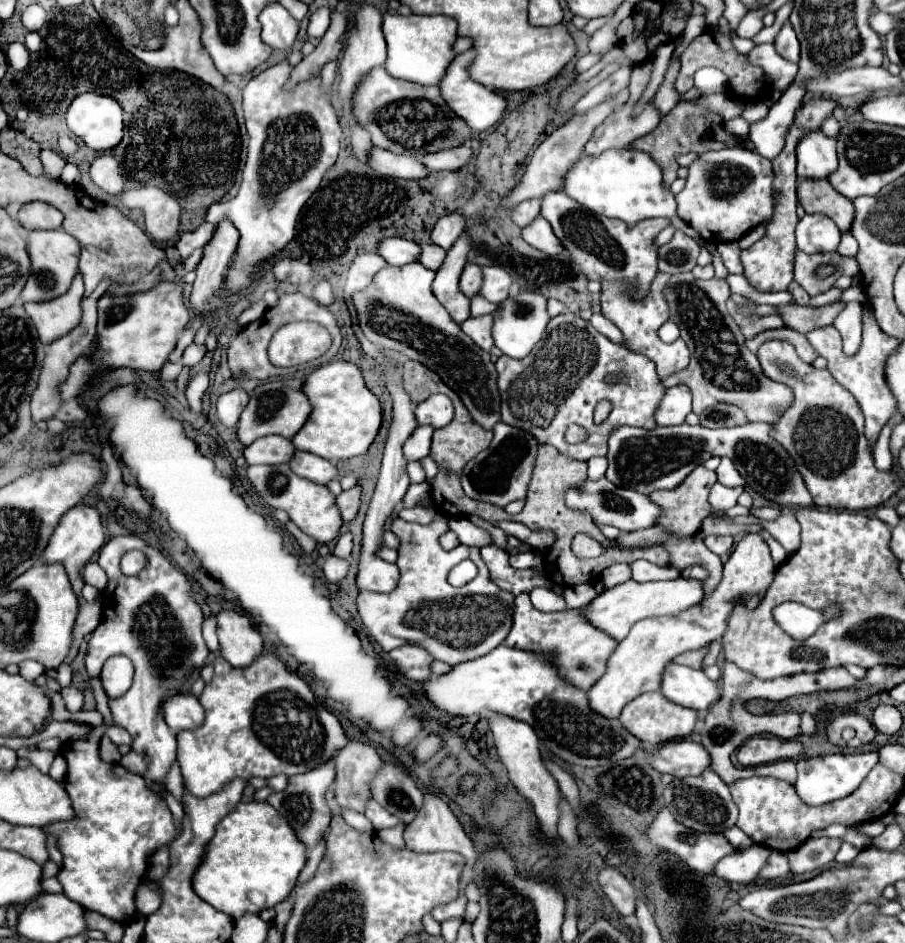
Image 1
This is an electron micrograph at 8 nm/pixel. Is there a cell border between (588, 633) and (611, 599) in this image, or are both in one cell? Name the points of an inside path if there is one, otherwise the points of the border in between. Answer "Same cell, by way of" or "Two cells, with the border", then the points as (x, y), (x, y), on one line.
Two cells, with the border (585, 609), (588, 620), (593, 622), (595, 627), (611, 634), (611, 637), (614, 637), (619, 642)

